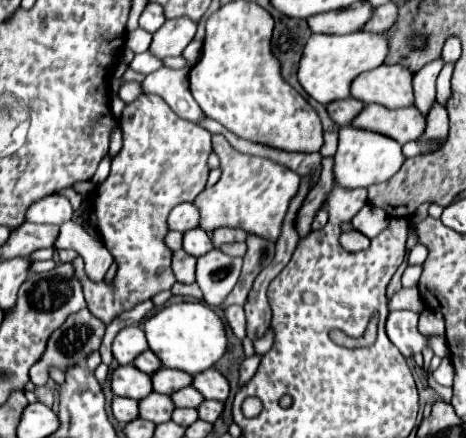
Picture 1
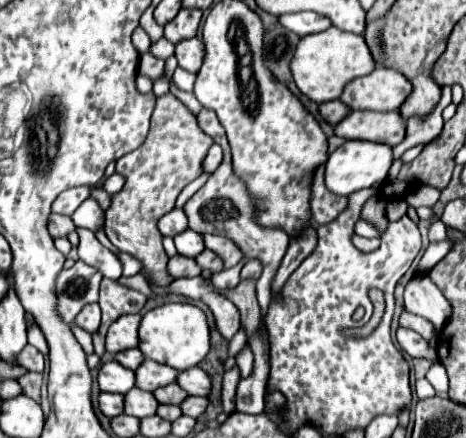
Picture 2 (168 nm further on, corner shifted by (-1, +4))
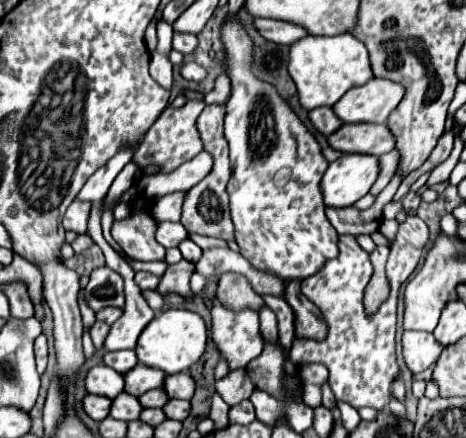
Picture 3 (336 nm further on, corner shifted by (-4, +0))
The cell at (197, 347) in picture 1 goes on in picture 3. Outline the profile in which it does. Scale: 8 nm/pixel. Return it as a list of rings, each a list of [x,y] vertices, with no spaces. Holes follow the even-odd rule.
[[[165,310],[159,316],[155,316],[145,330],[141,332],[135,352],[141,364],[151,366],[151,368],[159,368],[165,374],[177,374],[177,372],[185,372],[189,370],[191,364],[195,364],[203,350],[205,350],[205,342],[207,342],[207,328],[205,322],[199,314],[189,312],[189,310]]]

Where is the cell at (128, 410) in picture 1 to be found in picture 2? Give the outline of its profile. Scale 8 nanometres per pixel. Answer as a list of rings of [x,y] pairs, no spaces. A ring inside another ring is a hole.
[[[100,394],[98,402],[100,402],[100,410],[108,418],[120,416],[124,412],[124,396],[122,394]]]

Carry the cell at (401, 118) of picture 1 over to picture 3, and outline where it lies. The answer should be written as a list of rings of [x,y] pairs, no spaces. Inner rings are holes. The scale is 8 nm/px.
[[[343,124],[327,142],[343,154],[381,156],[395,148],[395,138],[385,124]]]

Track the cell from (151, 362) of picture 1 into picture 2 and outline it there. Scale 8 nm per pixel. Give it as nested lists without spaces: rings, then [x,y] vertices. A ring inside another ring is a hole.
[[[130,348],[130,350],[116,354],[116,362],[120,362],[122,366],[126,366],[130,370],[138,370],[138,366],[144,362],[144,354],[138,348]]]

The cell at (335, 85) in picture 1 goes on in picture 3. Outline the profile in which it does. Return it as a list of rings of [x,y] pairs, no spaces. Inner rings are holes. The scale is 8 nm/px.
[[[351,34],[305,36],[297,40],[297,44],[291,44],[287,70],[297,86],[299,102],[305,110],[333,106],[349,88],[361,86],[373,78],[367,48]]]

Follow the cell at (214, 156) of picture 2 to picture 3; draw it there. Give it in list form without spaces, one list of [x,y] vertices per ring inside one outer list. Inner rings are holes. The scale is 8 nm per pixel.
[[[207,152],[197,154],[193,160],[187,160],[173,172],[161,172],[155,176],[143,176],[137,182],[137,190],[147,200],[155,200],[173,192],[187,192],[193,184],[201,182],[211,172],[211,156]]]

